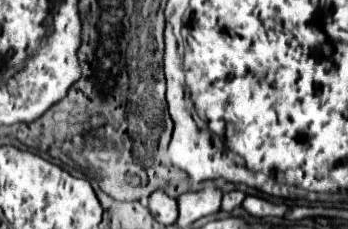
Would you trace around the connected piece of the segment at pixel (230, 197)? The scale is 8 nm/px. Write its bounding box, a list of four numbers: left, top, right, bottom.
[222,191,244,211]

